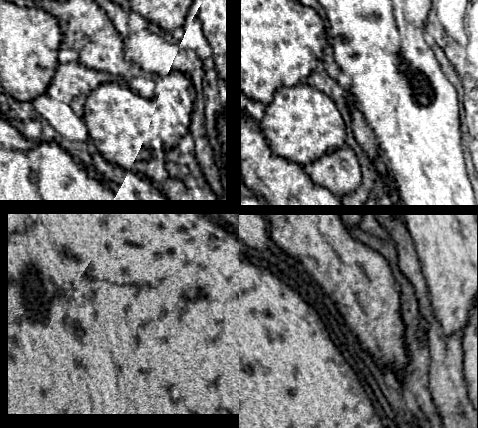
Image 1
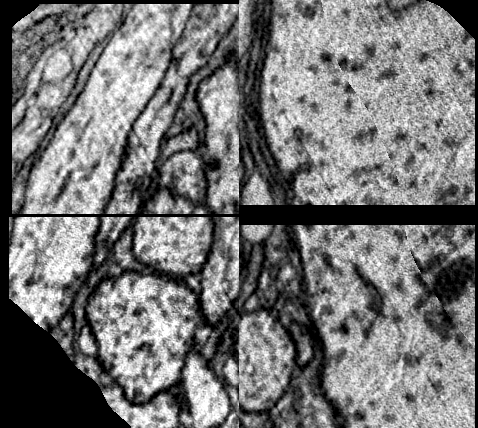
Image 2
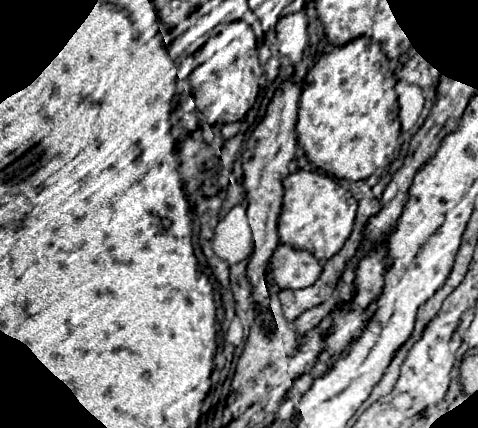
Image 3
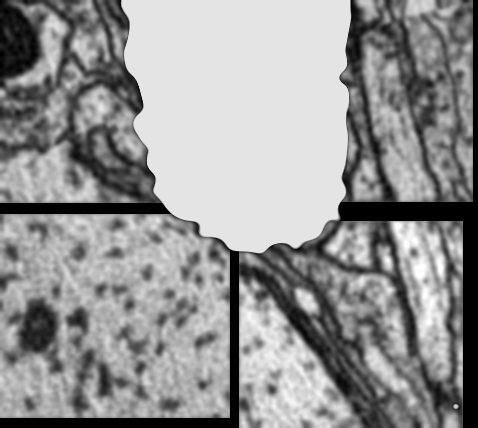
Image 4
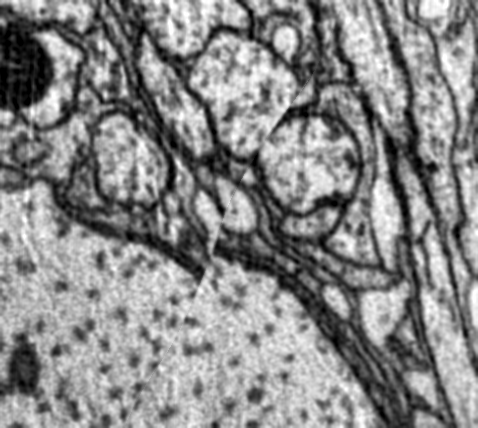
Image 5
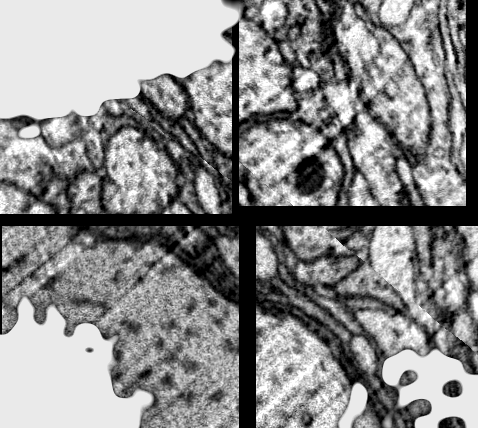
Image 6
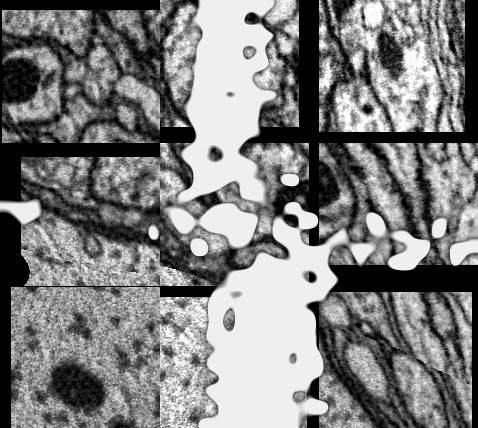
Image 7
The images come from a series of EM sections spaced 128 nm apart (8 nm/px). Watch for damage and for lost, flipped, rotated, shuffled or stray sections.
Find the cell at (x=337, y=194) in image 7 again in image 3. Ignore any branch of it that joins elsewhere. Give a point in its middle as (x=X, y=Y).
(x=319, y=216)

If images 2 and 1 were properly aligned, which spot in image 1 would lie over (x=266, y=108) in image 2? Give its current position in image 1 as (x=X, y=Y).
(x=300, y=304)

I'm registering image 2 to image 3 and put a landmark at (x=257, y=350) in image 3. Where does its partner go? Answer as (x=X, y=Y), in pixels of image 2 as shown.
(x=231, y=110)

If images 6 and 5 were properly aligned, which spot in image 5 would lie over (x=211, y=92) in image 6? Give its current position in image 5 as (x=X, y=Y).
(x=224, y=99)

